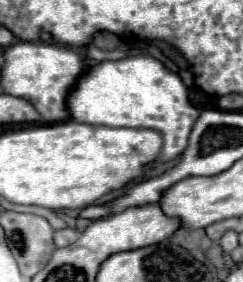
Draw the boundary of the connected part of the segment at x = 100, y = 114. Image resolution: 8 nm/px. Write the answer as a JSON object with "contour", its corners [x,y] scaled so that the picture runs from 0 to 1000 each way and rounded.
{"contour":[[[613,195],[424,216],[374,238],[284,330],[276,379],[292,422],[317,436],[646,457],[671,479],[671,535],[646,564],[654,578],[704,571],[753,543],[786,450],[819,415],[819,394],[778,365],[770,309],[753,301],[737,266],[687,252],[646,209]]]}

